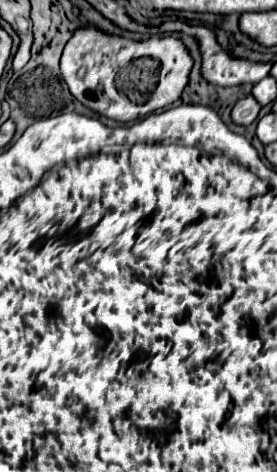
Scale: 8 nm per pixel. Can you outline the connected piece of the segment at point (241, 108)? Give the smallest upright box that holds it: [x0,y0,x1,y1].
[230,96,258,126]

